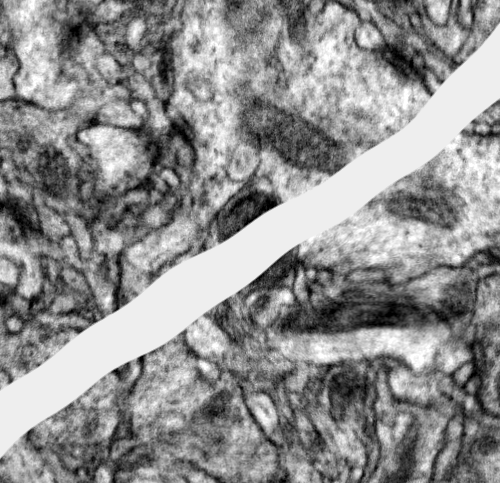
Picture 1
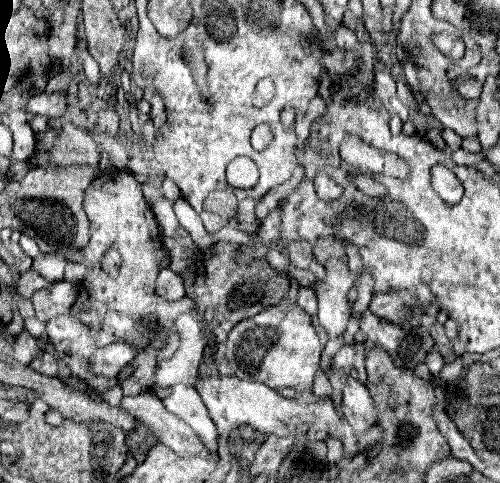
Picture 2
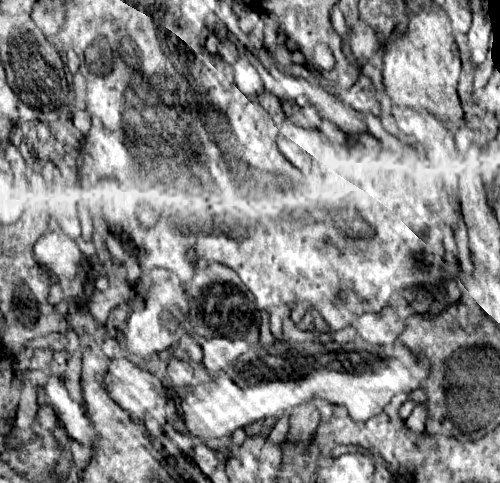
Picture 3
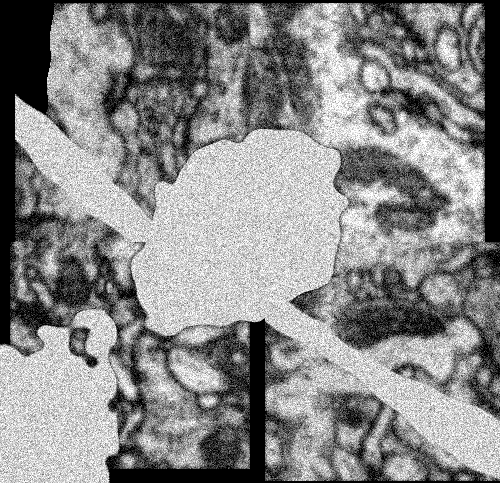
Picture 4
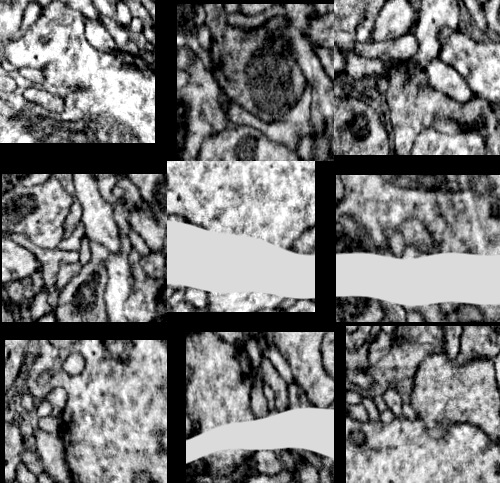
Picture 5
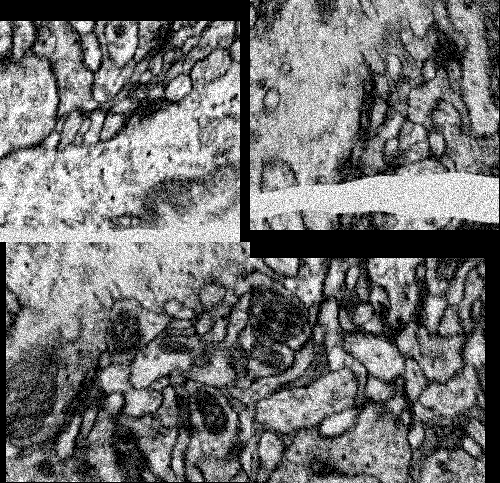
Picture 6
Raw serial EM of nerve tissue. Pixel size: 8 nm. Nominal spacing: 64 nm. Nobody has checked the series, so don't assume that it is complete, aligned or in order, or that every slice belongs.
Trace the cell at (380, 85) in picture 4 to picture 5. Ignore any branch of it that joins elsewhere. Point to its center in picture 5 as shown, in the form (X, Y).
(96, 34)

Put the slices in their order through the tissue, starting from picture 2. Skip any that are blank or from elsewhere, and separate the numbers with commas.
2, 5, 6, 1, 4, 3

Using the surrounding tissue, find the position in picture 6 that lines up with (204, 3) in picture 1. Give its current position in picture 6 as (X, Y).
(355, 21)

